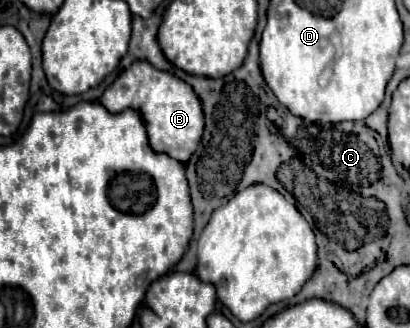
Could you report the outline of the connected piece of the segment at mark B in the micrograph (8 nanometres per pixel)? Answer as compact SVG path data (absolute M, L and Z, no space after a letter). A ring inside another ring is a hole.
M133 62L115 82L109 86L99 100L111 114L119 114L127 108L139 112L145 120L149 144L155 152L167 154L179 162L187 162L199 146L203 136L203 108L197 94L187 82L173 74L155 70L149 62Z

